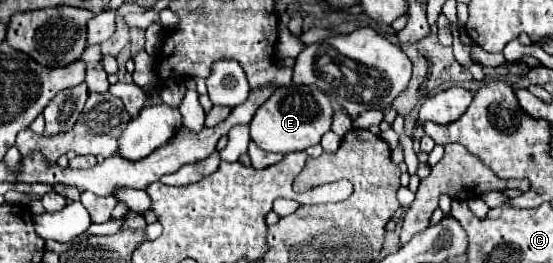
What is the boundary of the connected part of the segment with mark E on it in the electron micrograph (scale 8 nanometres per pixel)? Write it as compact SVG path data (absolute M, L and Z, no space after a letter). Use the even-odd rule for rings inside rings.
M316 85L278 87L252 117L250 137L264 151L274 151L274 153L304 151L310 145L320 143L322 135L330 131L332 113L334 111L332 111L330 99Z

